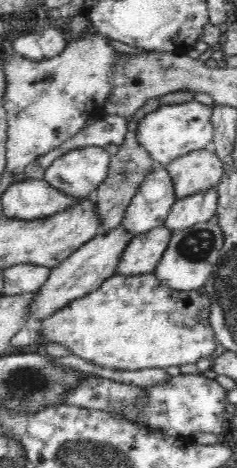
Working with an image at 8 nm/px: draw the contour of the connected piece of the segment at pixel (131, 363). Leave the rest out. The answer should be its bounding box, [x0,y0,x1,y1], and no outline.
[40,273,216,371]

